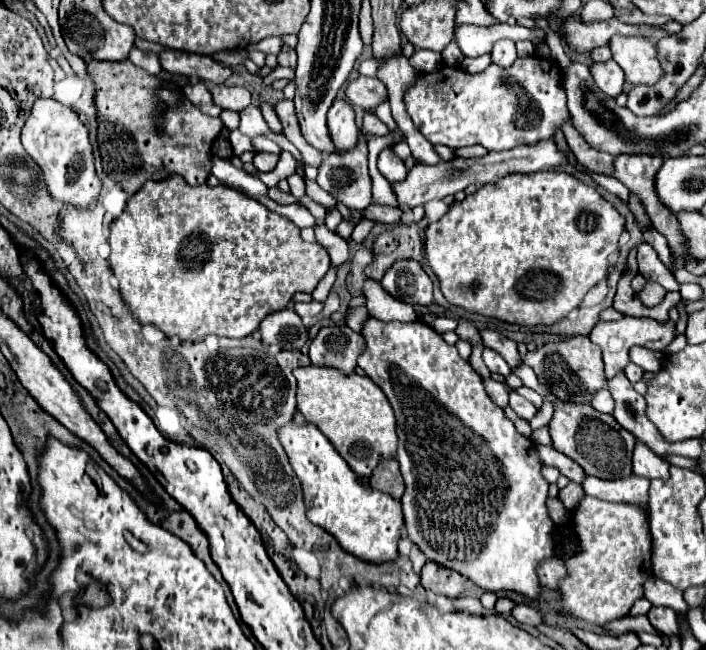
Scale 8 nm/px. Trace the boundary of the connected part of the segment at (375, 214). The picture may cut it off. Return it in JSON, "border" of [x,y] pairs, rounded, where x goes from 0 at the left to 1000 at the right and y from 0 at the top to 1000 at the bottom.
{"border":[[[524,314],[516,323],[516,335],[524,335],[524,338],[541,342],[541,345],[564,345],[567,335],[569,335],[569,323],[564,317],[533,317],[533,314]]]}

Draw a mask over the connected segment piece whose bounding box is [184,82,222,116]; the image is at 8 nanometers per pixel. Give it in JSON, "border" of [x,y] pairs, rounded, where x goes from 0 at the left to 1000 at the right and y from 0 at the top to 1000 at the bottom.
{"border":[[[289,126],[261,132],[261,148],[263,148],[275,163],[280,163],[289,175],[309,178],[312,169],[314,169],[314,166],[309,166],[309,163],[300,157],[300,145],[297,145],[297,138],[292,135]]]}

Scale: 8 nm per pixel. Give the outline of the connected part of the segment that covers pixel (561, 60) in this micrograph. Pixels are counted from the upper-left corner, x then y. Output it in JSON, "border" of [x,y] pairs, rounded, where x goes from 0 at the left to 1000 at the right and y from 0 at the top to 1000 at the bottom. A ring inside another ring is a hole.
{"border":[[[761,26],[756,31],[761,42],[768,43],[776,52],[773,68],[776,68],[779,74],[782,92],[785,92],[796,108],[803,105],[810,97],[810,92],[807,94],[806,86],[800,82],[796,62],[790,51],[780,46],[775,32],[769,28]]]}

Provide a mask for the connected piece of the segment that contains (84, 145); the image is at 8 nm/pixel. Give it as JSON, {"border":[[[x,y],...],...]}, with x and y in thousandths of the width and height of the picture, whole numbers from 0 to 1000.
{"border":[[[54,151],[31,200],[31,222],[37,234],[59,258],[68,295],[79,308],[91,308],[96,314],[119,320],[127,314],[127,308],[139,305],[144,283],[133,265],[133,243],[130,243],[130,225],[125,218],[125,200],[105,169],[88,163],[79,154]]]}

